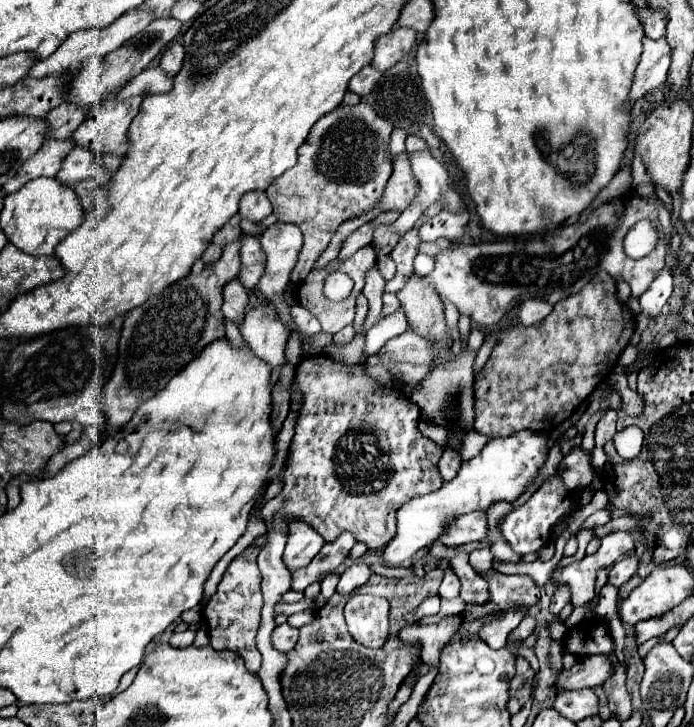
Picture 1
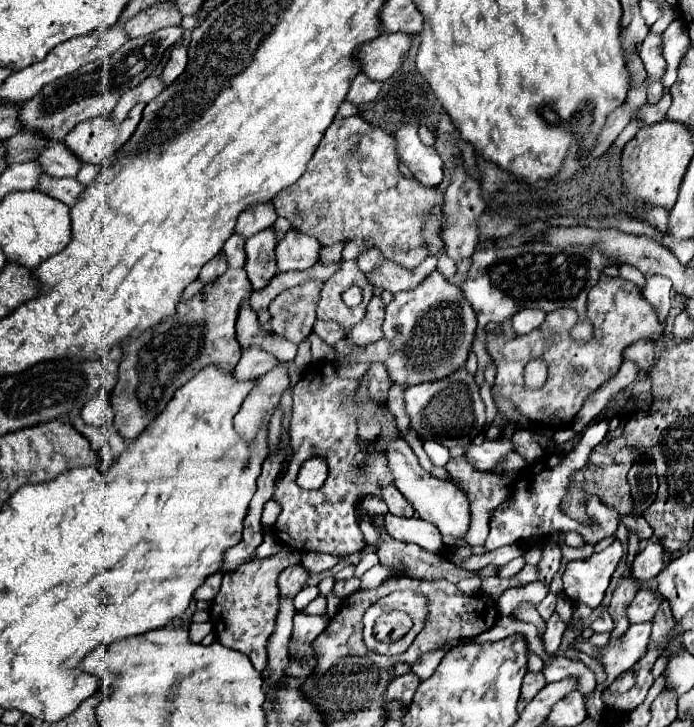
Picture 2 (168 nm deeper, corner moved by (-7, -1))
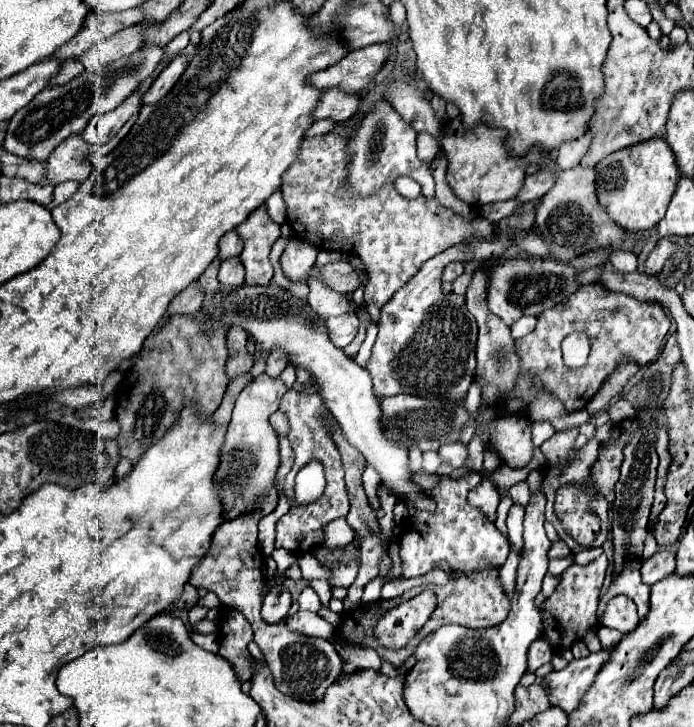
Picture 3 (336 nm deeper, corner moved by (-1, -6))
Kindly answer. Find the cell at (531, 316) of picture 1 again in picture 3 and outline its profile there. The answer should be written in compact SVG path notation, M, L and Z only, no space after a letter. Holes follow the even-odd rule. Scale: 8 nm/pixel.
M524 316L524 318L520 318L514 326L512 326L512 338L524 338L526 334L530 334L532 330L534 330L534 326L536 326L536 318L534 316Z

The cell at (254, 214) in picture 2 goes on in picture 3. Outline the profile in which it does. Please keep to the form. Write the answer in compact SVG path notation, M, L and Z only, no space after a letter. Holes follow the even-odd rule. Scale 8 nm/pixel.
M236 230L224 234L224 238L220 240L220 260L224 258L232 258L232 256L238 256L242 252L242 238Z

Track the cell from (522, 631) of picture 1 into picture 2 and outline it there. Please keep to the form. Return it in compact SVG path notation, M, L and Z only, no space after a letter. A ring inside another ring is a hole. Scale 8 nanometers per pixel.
M549 592L545 599L536 607L545 621L547 621L555 611L556 603L556 595Z

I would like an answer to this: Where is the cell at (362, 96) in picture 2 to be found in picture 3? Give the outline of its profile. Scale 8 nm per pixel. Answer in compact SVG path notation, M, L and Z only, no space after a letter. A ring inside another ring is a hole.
M328 88L314 110L314 120L332 118L334 122L344 122L358 110L360 100L362 98L358 94L348 94L340 88Z

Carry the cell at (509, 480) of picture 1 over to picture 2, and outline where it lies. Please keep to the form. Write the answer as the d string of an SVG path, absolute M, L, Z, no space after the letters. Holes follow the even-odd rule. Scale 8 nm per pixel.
M502 437L498 441L484 441L480 445L468 445L466 451L464 451L464 457L476 469L486 473L488 469L492 469L510 451L514 451L512 441Z

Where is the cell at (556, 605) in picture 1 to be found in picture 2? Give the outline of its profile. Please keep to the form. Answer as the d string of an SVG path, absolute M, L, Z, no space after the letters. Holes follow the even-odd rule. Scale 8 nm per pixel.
M554 613L554 615L546 621L546 631L544 631L544 635L542 635L542 643L544 643L546 653L556 655L564 631L566 631L566 625L560 621L558 613Z

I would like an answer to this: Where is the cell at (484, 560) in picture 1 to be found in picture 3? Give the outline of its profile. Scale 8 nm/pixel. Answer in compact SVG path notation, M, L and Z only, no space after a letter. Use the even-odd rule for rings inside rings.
M414 472L414 474L412 474L412 480L414 480L422 490L432 490L432 488L436 488L436 484L442 480L442 476L438 476L438 474L426 476L424 472Z

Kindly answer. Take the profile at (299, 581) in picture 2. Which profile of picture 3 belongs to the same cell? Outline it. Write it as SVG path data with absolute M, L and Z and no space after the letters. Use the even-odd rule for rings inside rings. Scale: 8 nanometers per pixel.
M274 584L266 598L264 598L264 604L262 604L262 618L268 622L268 624L276 624L280 622L288 608L292 604L292 596L290 596L290 590L284 586L284 584Z

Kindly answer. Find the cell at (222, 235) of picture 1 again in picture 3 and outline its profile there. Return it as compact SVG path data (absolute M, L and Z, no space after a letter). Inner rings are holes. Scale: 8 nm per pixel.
M226 258L220 264L220 272L218 272L218 280L222 286L232 286L238 288L244 284L244 266L238 258Z

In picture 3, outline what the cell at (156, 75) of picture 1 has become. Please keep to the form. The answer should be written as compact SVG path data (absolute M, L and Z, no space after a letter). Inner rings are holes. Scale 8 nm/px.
M132 92L118 108L114 108L112 112L100 114L100 116L92 116L88 122L88 128L82 132L82 138L90 144L106 144L120 128L122 124L132 116L138 114L142 106L142 98L138 92Z

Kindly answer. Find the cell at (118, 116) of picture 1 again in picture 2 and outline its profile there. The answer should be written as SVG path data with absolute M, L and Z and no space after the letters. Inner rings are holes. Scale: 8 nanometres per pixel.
M138 103L132 107L128 117L124 119L122 125L114 125L108 117L94 117L88 121L78 123L64 139L64 145L78 155L82 163L92 163L92 165L106 165L116 149L124 145L130 135L134 133L140 117L142 117L144 105ZM118 141L118 147L116 147Z

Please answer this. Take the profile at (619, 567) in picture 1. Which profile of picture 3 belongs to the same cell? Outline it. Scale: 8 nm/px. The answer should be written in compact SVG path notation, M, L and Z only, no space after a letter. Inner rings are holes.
M664 548L664 550L658 550L652 558L646 558L642 562L640 574L642 574L642 580L648 586L652 586L654 582L672 574L674 568L676 568L676 552L672 548Z

